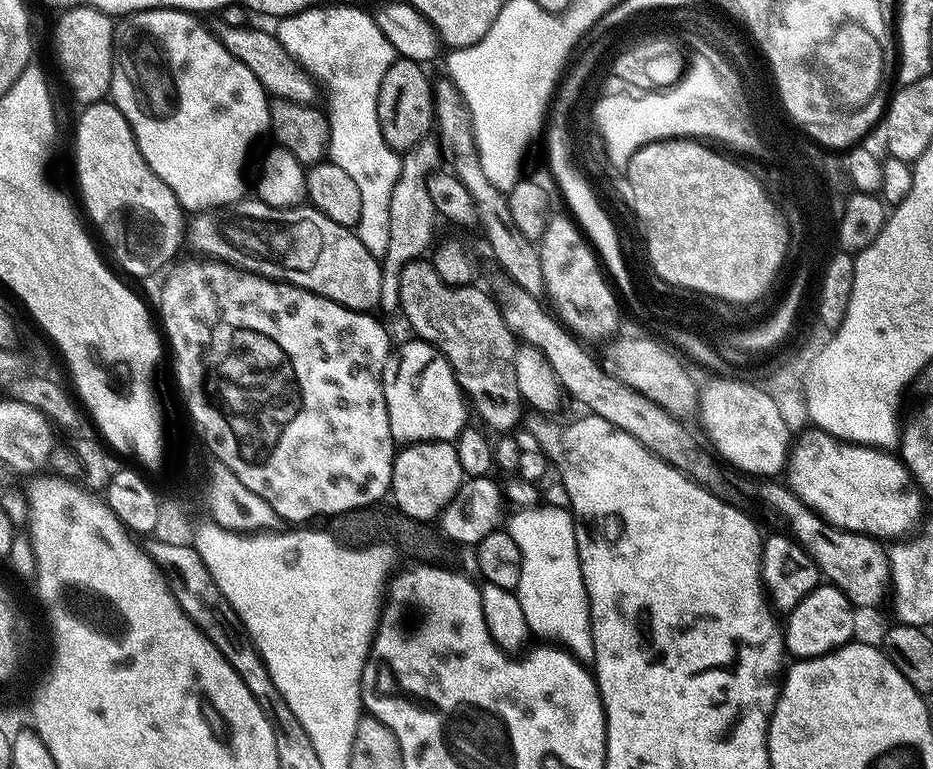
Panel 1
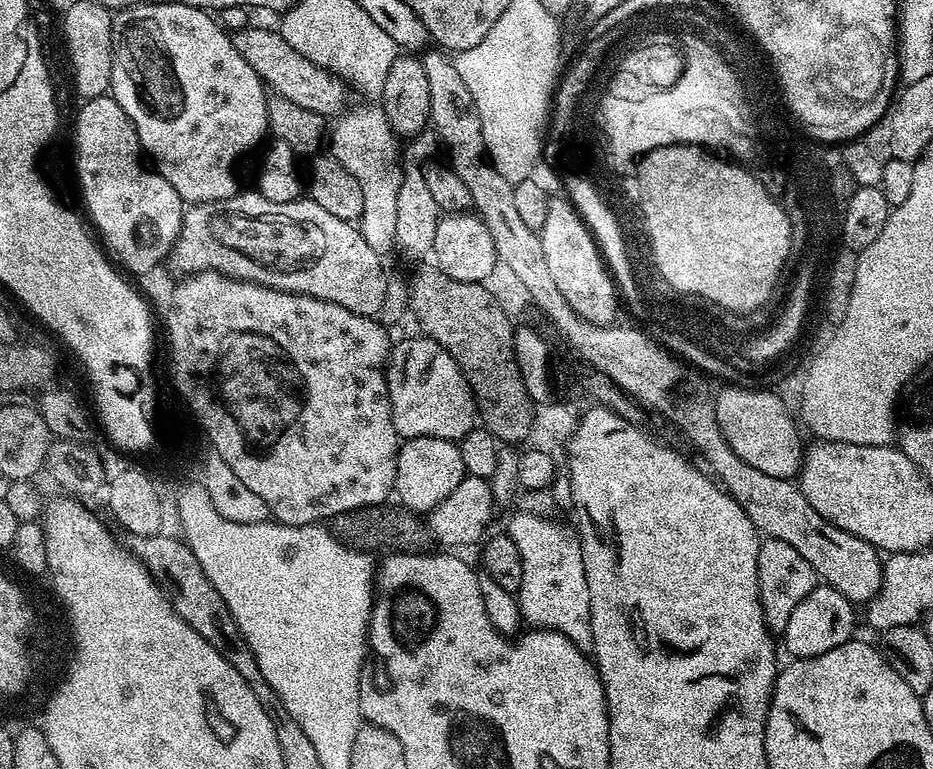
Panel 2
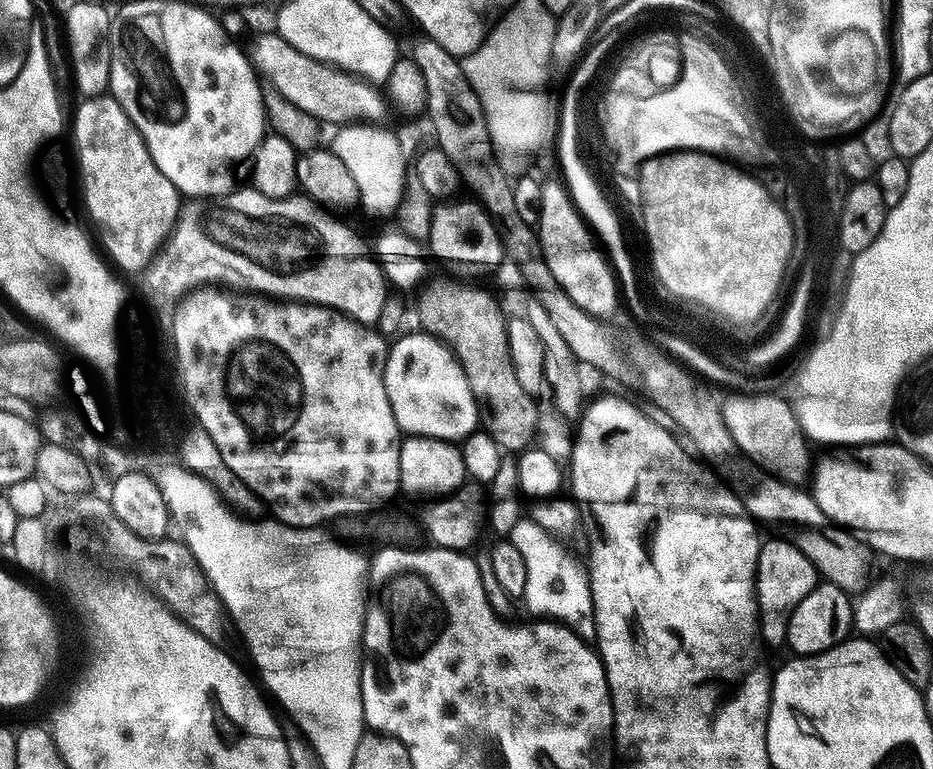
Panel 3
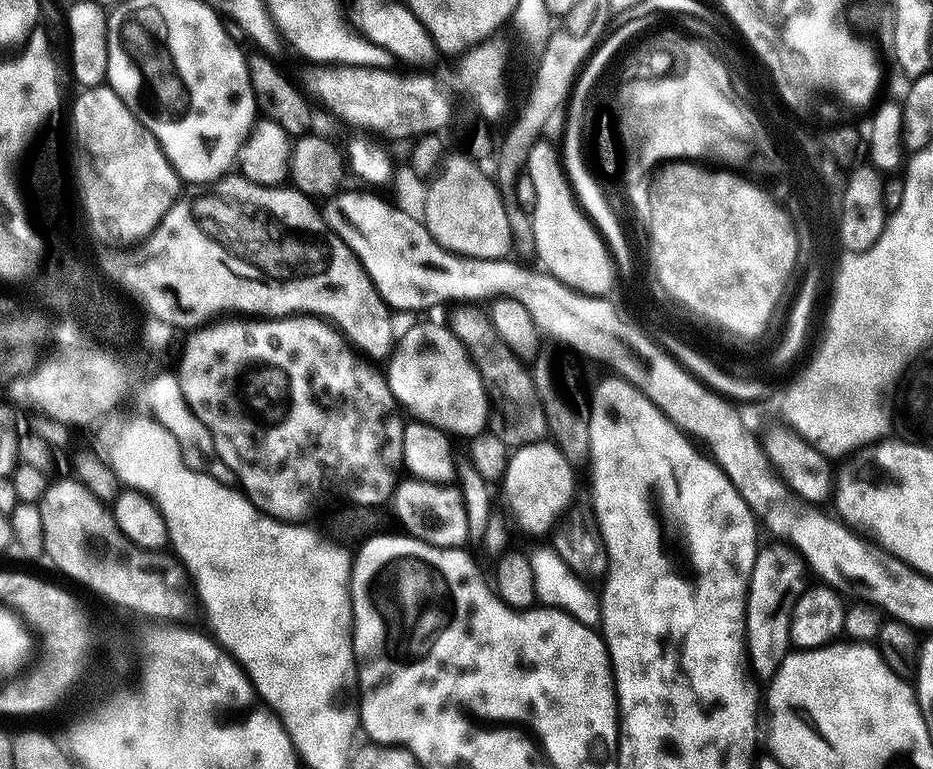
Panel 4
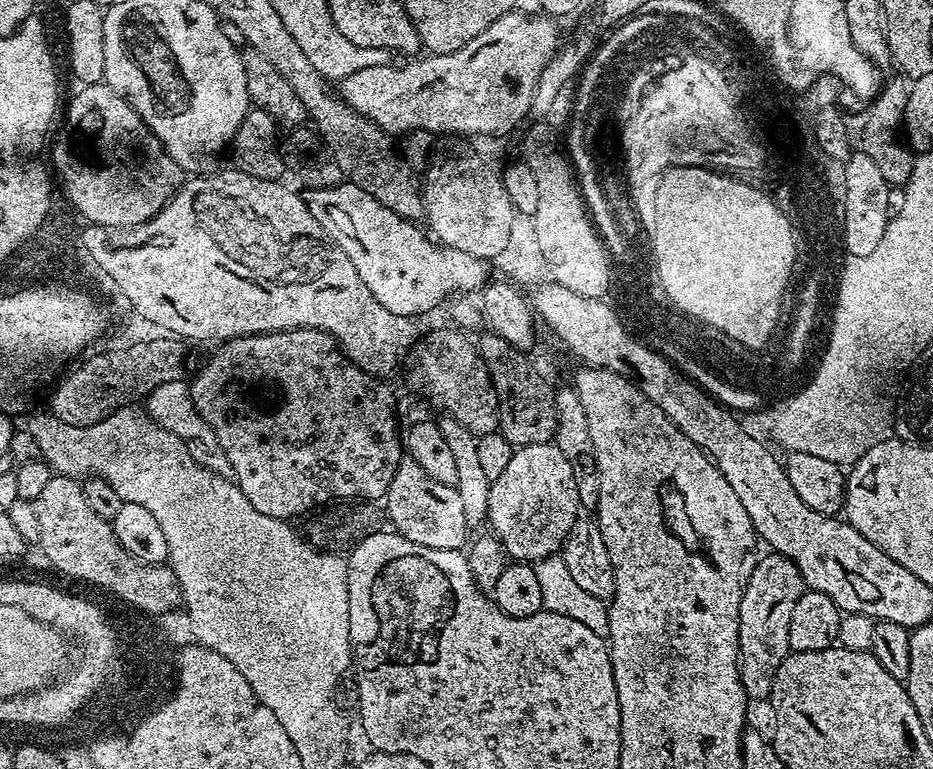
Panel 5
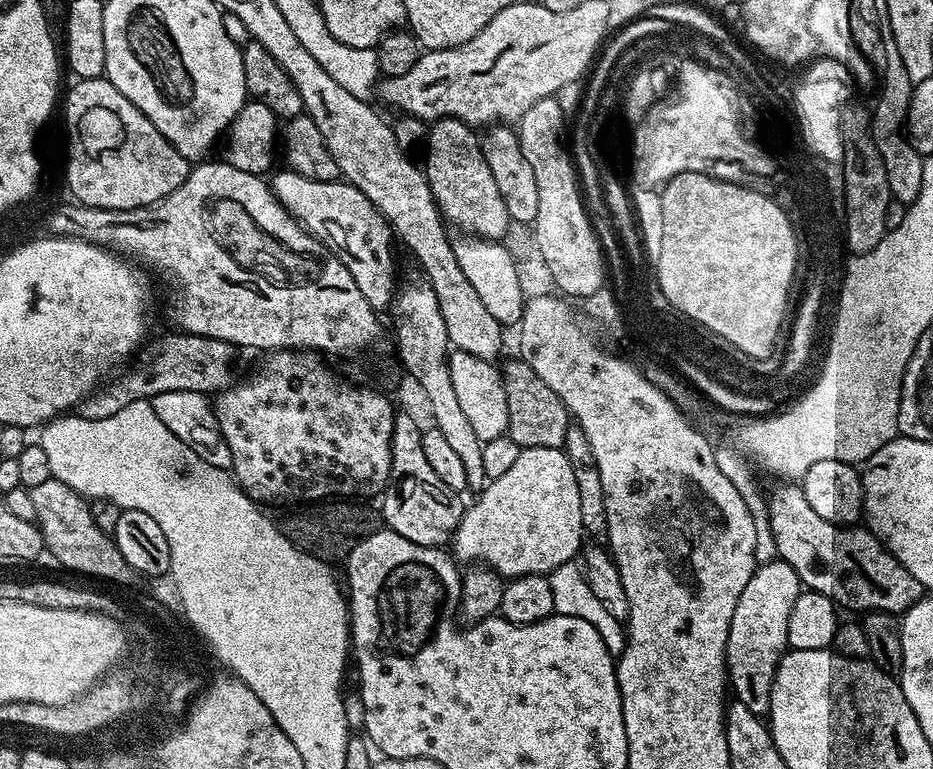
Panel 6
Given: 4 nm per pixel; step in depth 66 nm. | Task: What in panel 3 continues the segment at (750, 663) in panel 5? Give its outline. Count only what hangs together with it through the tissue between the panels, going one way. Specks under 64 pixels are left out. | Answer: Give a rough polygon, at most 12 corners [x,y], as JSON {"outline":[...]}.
{"outline":[[765,539],[756,563],[758,636],[787,641],[816,568],[791,539]]}

